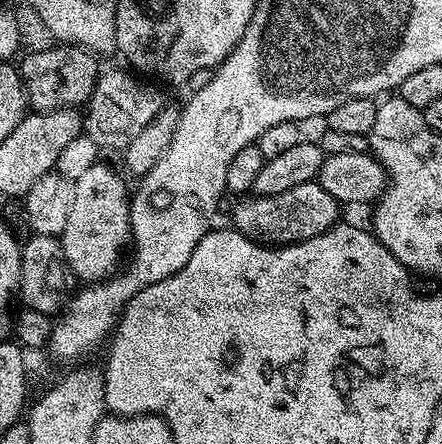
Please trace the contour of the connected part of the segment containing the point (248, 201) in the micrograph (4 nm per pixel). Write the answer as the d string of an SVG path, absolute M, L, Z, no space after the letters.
M317 180L300 183L300 187L292 187L292 191L284 191L280 195L259 197L246 195L234 209L233 228L243 233L249 241L257 241L260 245L281 247L283 245L299 245L301 241L312 239L324 231L333 229L339 224L339 201L324 191Z

